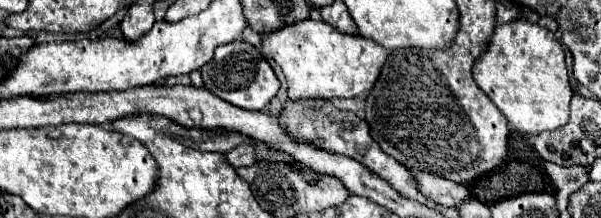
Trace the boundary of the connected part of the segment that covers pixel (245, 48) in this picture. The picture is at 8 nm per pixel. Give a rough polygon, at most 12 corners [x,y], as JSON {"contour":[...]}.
{"contour":[[247,41],[217,47],[205,89],[261,111],[279,91],[271,65]]}

